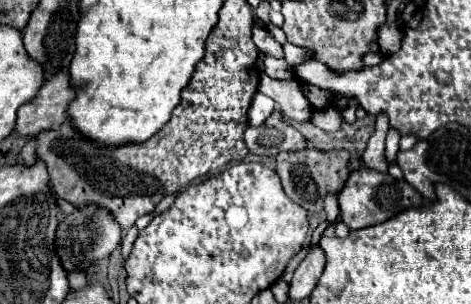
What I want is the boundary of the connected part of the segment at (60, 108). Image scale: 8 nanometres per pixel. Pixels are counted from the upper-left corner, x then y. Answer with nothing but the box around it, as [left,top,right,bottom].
[16,73,74,137]

